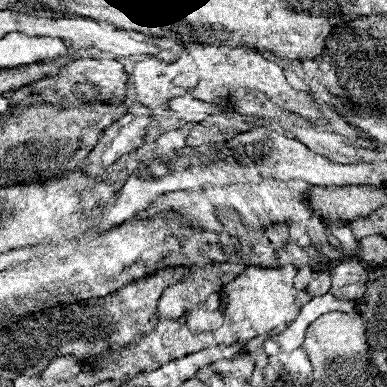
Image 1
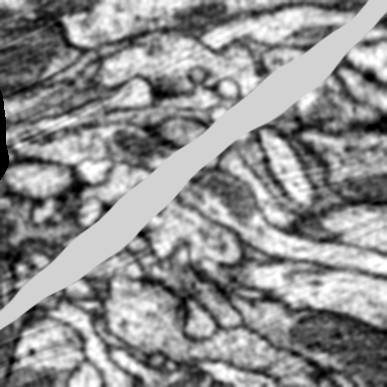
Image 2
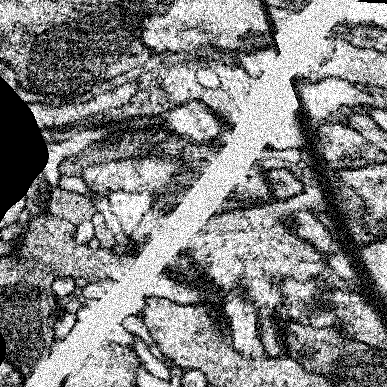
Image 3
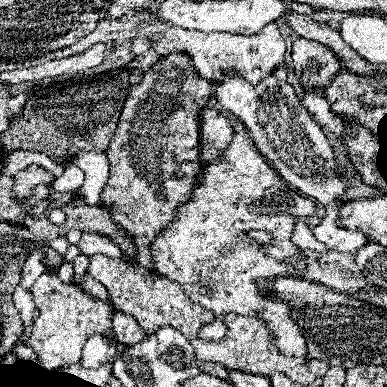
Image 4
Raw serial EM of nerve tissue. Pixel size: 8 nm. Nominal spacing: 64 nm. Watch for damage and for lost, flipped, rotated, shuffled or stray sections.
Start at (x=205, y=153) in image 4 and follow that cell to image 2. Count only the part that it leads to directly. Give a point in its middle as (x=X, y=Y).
(x=188, y=133)

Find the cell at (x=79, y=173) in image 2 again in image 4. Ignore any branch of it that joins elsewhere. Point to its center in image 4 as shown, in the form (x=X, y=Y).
(x=96, y=167)

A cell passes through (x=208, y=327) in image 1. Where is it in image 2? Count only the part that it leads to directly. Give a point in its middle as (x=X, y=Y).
(x=202, y=324)

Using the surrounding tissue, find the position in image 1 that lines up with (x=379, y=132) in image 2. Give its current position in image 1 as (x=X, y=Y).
(x=30, y=98)

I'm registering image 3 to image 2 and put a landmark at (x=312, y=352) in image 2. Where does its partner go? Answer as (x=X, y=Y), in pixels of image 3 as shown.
(x=341, y=386)

